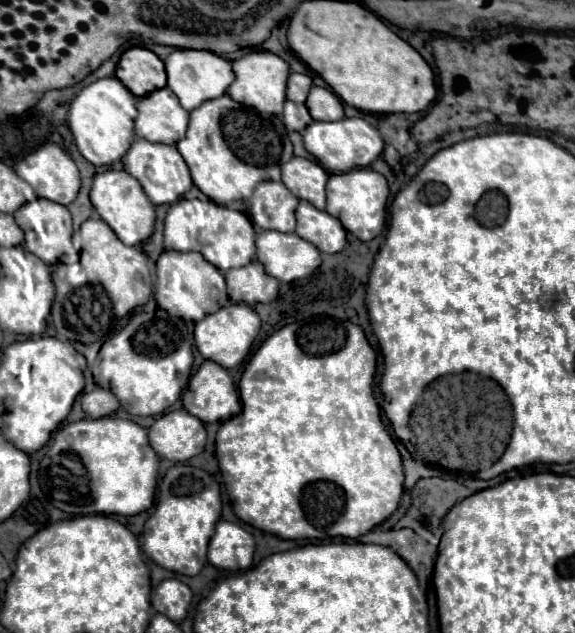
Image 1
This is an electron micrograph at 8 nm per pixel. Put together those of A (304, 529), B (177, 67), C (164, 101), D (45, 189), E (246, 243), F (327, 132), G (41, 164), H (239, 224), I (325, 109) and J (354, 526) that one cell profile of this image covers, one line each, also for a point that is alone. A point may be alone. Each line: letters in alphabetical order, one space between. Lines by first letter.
A J
B
C
D G
E H
F
I

